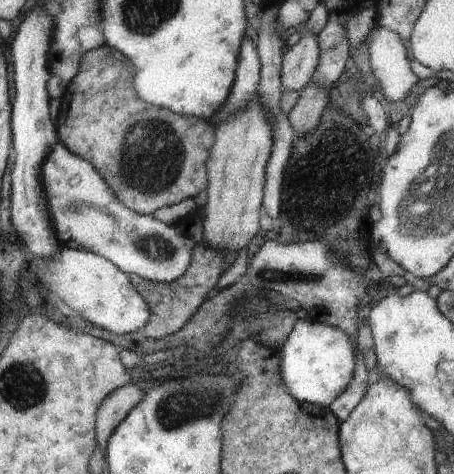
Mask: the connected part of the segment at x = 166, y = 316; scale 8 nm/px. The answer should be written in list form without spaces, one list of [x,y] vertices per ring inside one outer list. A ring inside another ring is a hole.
[[[204,244],[196,245],[193,248],[191,261],[186,272],[182,273],[182,276],[176,280],[163,283],[143,279],[140,284],[136,284],[135,289],[146,301],[150,313],[148,322],[139,330],[140,334],[154,340],[165,341],[168,336],[180,330],[207,299],[208,292],[216,286],[221,275],[224,274],[224,270],[227,270],[230,264],[232,263],[222,259],[217,251],[213,251]]]

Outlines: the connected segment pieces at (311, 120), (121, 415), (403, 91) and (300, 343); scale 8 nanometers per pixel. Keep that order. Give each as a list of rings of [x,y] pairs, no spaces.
[[[312,82],[300,92],[297,104],[287,116],[296,141],[314,132],[318,126],[320,116],[328,104],[328,92],[328,89],[321,89]]]
[[[130,383],[117,388],[100,403],[95,422],[95,439],[96,447],[101,448],[104,458],[107,442],[115,429],[144,398],[145,392],[135,383]]]
[[[376,27],[367,34],[371,78],[388,100],[404,100],[419,78],[414,74],[399,34],[389,28]]]
[[[299,315],[281,348],[280,372],[295,401],[328,408],[351,383],[355,360],[355,348],[343,330]]]

